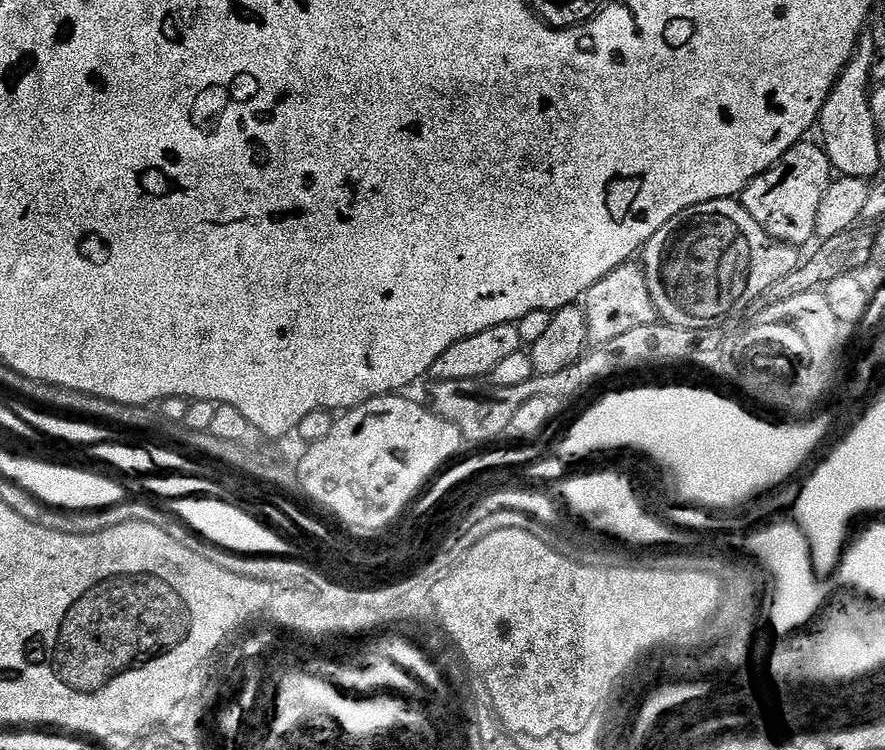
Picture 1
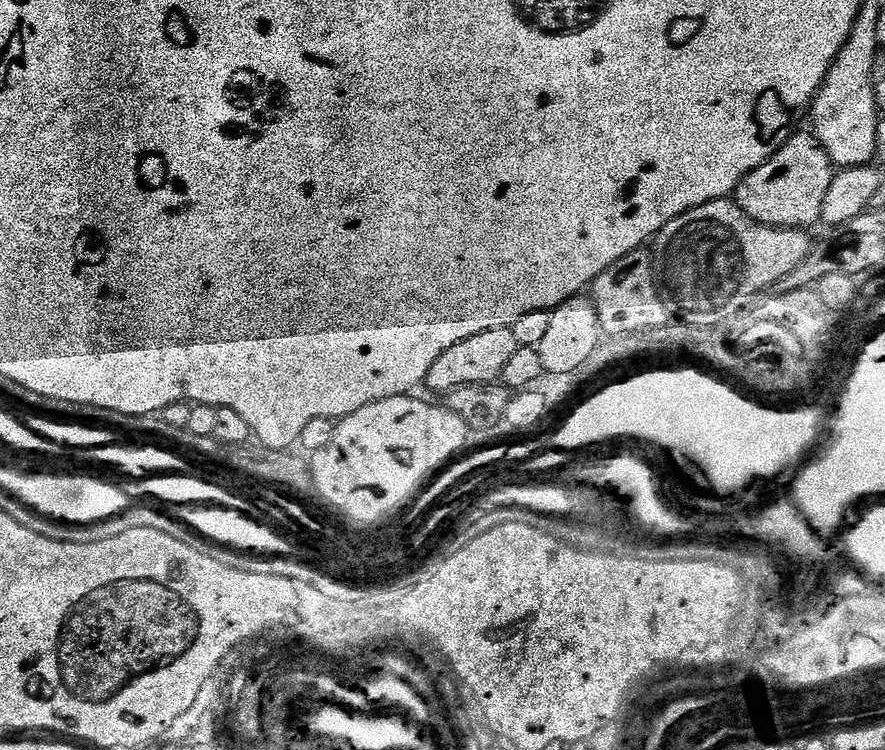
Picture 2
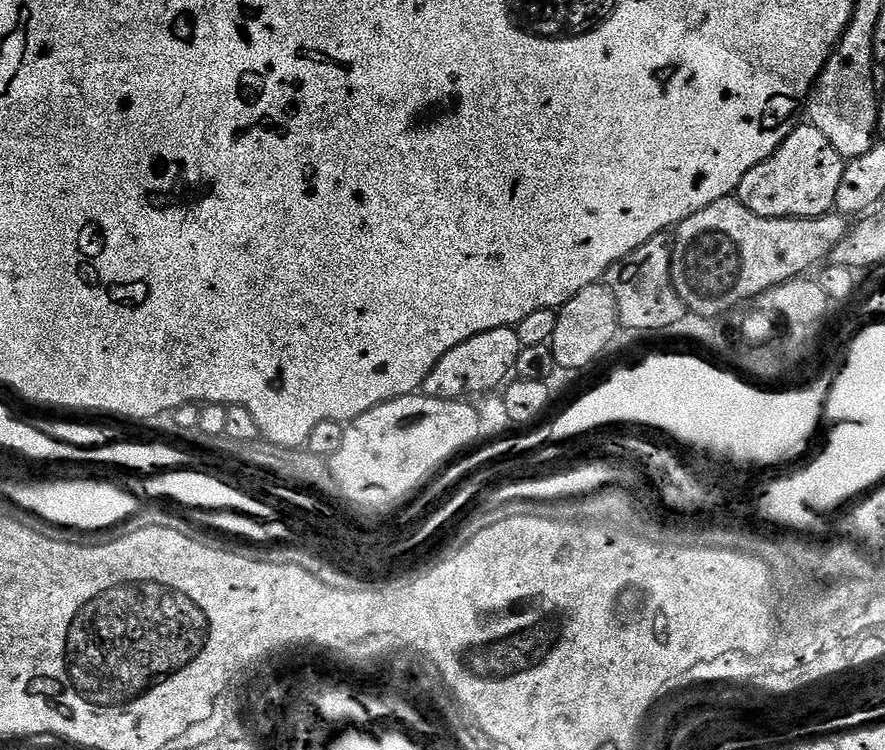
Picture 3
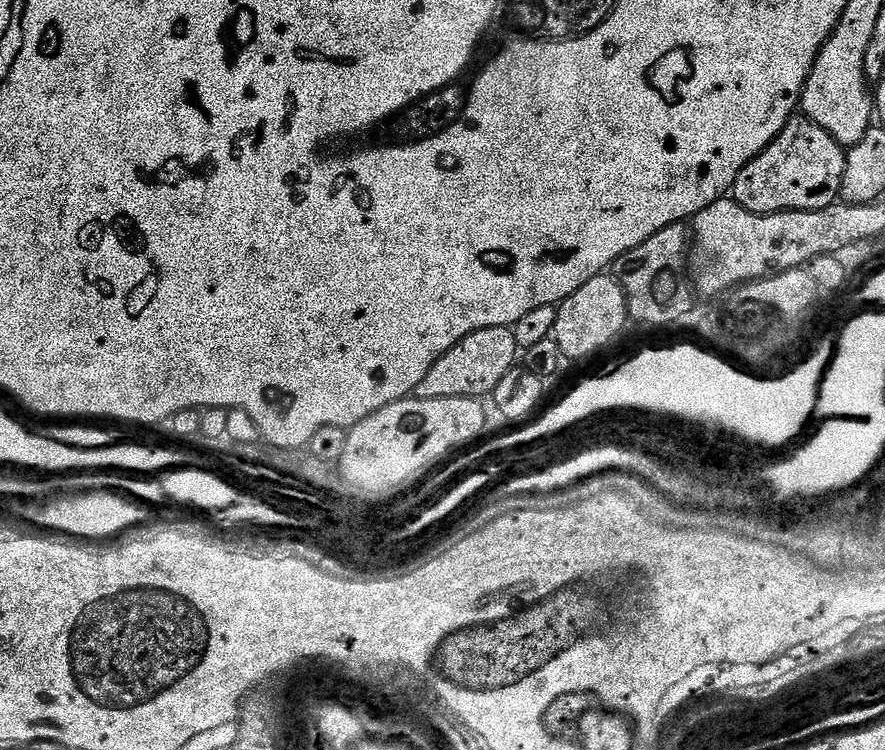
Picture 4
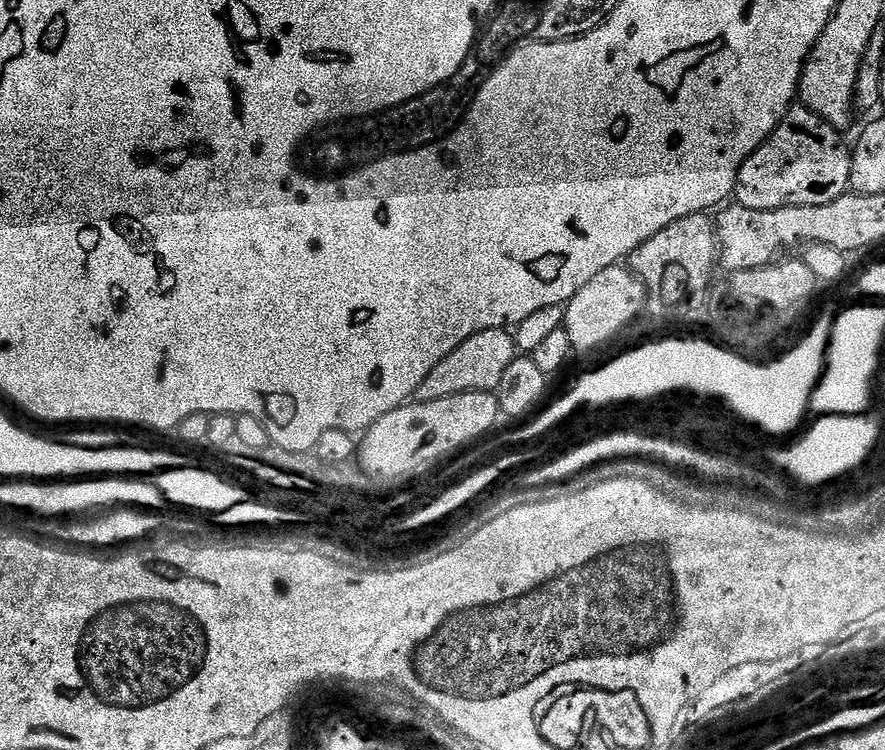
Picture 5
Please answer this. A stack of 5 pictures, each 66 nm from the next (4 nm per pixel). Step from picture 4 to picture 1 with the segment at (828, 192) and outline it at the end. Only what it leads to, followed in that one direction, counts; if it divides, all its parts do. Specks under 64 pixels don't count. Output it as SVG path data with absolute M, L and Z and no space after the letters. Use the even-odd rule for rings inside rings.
M808 143L795 144L786 154L782 154L774 166L755 176L738 197L750 218L754 218L754 222L758 222L758 226L762 226L772 240L793 246L814 240L818 206L822 203L822 194L826 194L834 179L834 169L823 147L819 143Z

